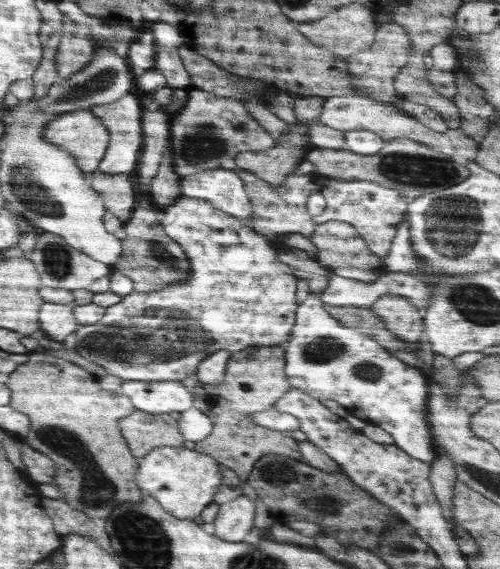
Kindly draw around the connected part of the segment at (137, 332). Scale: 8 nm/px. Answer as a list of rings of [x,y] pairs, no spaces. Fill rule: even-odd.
[[[182,197],[178,199],[174,205],[168,207],[166,211],[166,219],[162,221],[164,223],[164,231],[170,239],[174,239],[176,243],[180,243],[180,247],[186,253],[186,257],[190,259],[190,265],[192,265],[192,273],[188,277],[188,281],[182,283],[170,283],[166,285],[164,289],[158,289],[154,293],[130,293],[130,295],[124,296],[124,299],[116,305],[106,308],[104,317],[94,323],[94,325],[80,325],[78,331],[76,331],[76,345],[74,349],[86,357],[88,361],[97,363],[100,367],[103,367],[107,373],[116,375],[117,378],[121,378],[123,381],[182,381],[184,377],[196,373],[197,365],[207,355],[213,354],[220,350],[228,350],[229,353],[237,352],[240,350],[246,350],[248,347],[274,347],[281,346],[282,343],[286,343],[291,338],[291,331],[295,323],[296,314],[296,299],[294,299],[294,293],[297,291],[297,279],[294,279],[292,269],[280,261],[276,261],[276,253],[278,253],[278,243],[274,243],[272,239],[268,239],[266,235],[260,235],[260,233],[254,233],[252,231],[252,221],[246,221],[246,223],[240,223],[236,221],[234,217],[214,209],[208,201],[200,201],[200,199],[188,199],[188,197]],[[228,245],[238,245],[238,247],[248,247],[250,249],[250,255],[244,255],[246,259],[252,257],[250,263],[220,263],[220,249],[222,247],[228,247]]]

